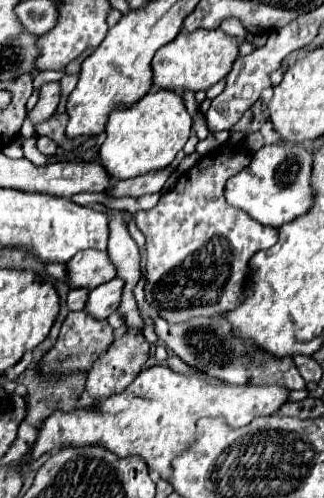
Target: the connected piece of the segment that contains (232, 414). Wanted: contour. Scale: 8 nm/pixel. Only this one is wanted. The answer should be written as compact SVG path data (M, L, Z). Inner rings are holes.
M150 366L144 368L134 382L120 394L114 394L106 400L98 400L98 406L92 408L74 408L70 412L56 410L50 414L38 428L38 438L30 448L28 456L20 458L20 464L32 464L40 456L48 452L56 452L58 448L66 446L102 446L116 454L118 458L128 458L128 456L142 456L148 464L150 470L158 472L162 480L170 480L172 474L172 462L182 454L186 448L192 446L196 438L196 422L200 418L224 418L230 428L242 428L248 426L254 418L260 416L272 416L276 410L286 402L288 390L284 386L228 386L228 384L208 384L202 378L194 376L182 376L168 366Z

